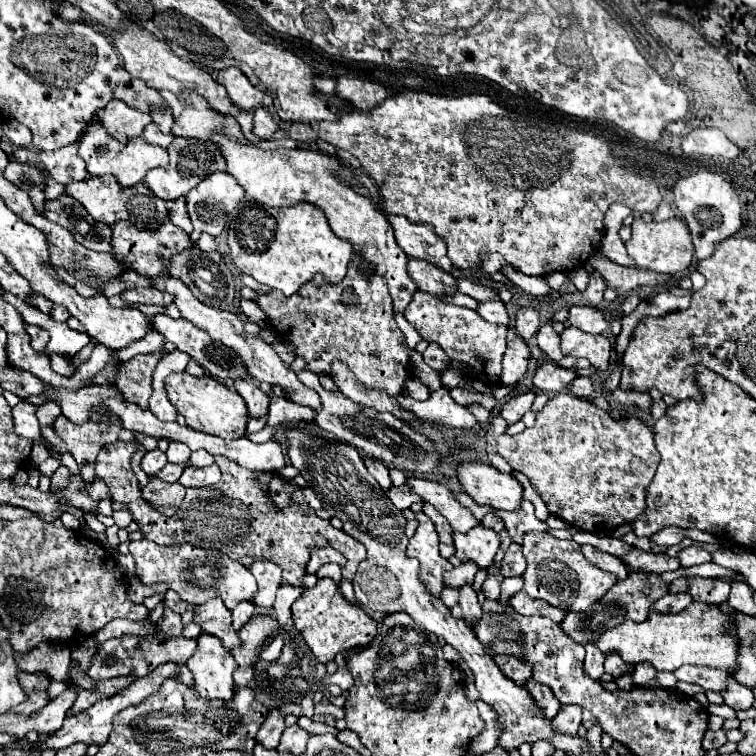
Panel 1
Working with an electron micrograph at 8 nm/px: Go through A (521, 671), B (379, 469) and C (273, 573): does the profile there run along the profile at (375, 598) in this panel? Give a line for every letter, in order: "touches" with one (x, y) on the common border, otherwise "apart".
A: touches (504, 674)
B: touches (371, 475)
C: apart

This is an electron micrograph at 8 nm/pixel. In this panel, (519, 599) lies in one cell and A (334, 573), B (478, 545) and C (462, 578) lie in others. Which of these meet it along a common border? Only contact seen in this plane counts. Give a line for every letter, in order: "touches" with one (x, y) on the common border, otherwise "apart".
A: apart
B: apart
C: apart

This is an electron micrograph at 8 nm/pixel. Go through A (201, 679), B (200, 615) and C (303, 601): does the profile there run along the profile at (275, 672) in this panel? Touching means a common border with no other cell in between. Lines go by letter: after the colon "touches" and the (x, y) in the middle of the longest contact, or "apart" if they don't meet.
A: touches (235, 669)
B: touches (239, 640)
C: touches (307, 644)

